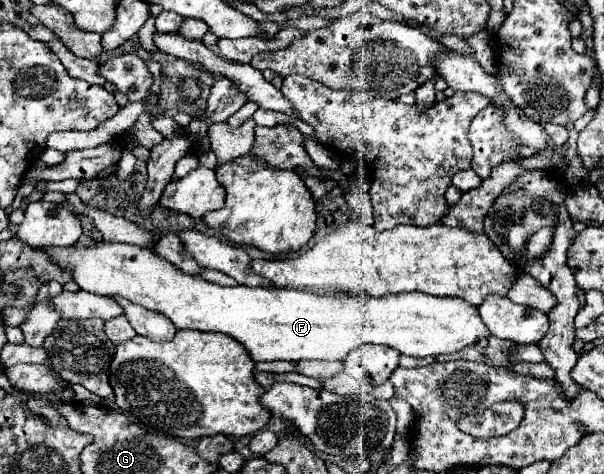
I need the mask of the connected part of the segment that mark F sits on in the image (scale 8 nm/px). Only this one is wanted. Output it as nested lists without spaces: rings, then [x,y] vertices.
[[[101,242],[89,248],[49,248],[51,260],[59,266],[67,266],[73,272],[73,280],[79,288],[103,296],[123,296],[135,304],[141,304],[149,310],[165,314],[177,330],[201,330],[201,332],[223,332],[251,352],[255,362],[271,360],[345,360],[345,356],[361,344],[383,344],[399,350],[405,356],[439,356],[459,352],[465,346],[489,338],[489,330],[475,306],[463,302],[461,298],[439,298],[429,294],[391,294],[383,298],[373,296],[317,296],[299,290],[277,290],[277,288],[249,288],[249,286],[217,286],[199,276],[181,274],[173,264],[155,256],[149,248],[119,244],[119,242]]]

